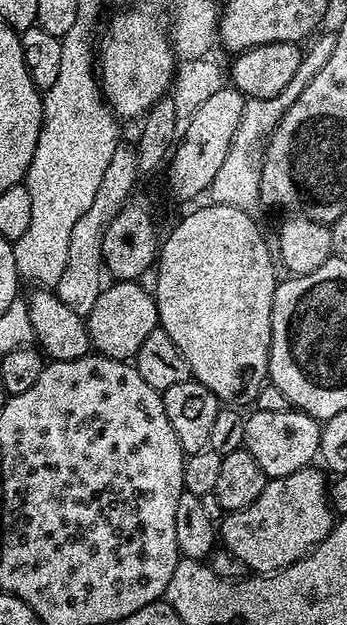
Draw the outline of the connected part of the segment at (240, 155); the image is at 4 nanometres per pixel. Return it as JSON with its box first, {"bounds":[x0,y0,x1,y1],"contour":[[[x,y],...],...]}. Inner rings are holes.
{"bounds":[206,45,326,215],"contour":[[[316,45],[312,50],[305,52],[298,63],[298,71],[294,71],[294,79],[278,91],[270,99],[248,99],[242,107],[242,119],[238,123],[238,131],[234,131],[234,139],[230,151],[226,151],[226,159],[222,163],[222,168],[218,170],[218,175],[214,175],[214,183],[210,183],[206,194],[207,204],[229,205],[238,211],[252,215],[260,205],[260,166],[262,164],[262,146],[276,130],[276,124],[286,115],[288,108],[302,95],[304,88],[322,71],[326,60],[326,49]]]}

